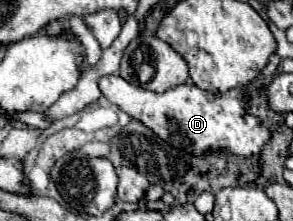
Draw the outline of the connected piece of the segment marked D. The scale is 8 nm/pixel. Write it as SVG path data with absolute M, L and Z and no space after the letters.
M120 76L100 78L98 88L110 102L120 106L132 118L144 122L162 140L192 154L204 154L210 148L226 148L232 154L252 156L258 154L270 138L270 132L264 130L254 116L246 114L244 118L246 88L234 88L228 92L208 92L200 90L192 82L186 82L164 94L156 94L140 86L132 86Z

